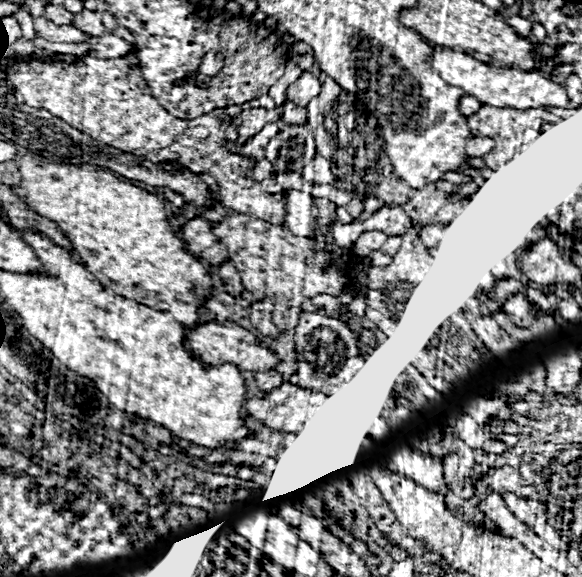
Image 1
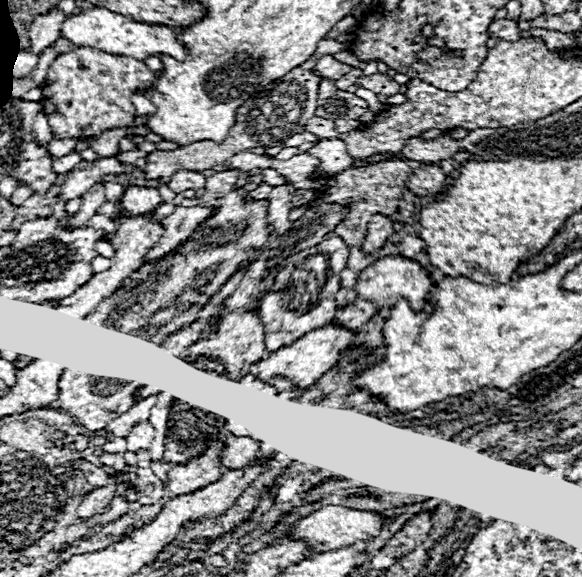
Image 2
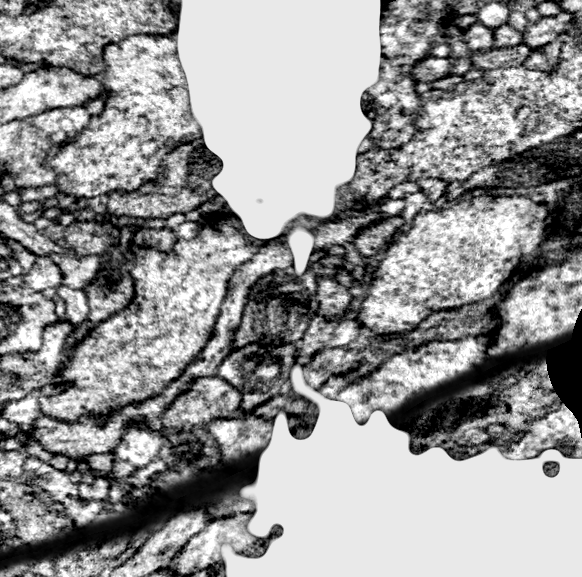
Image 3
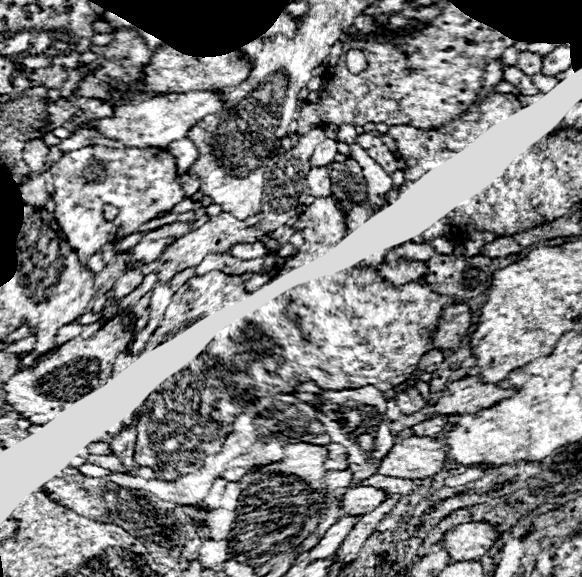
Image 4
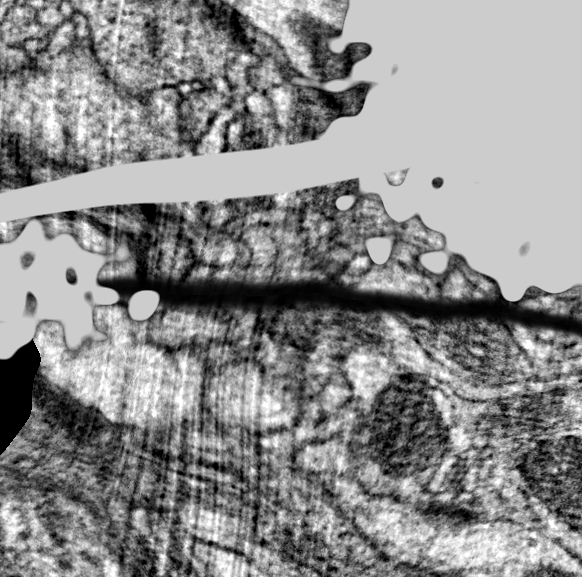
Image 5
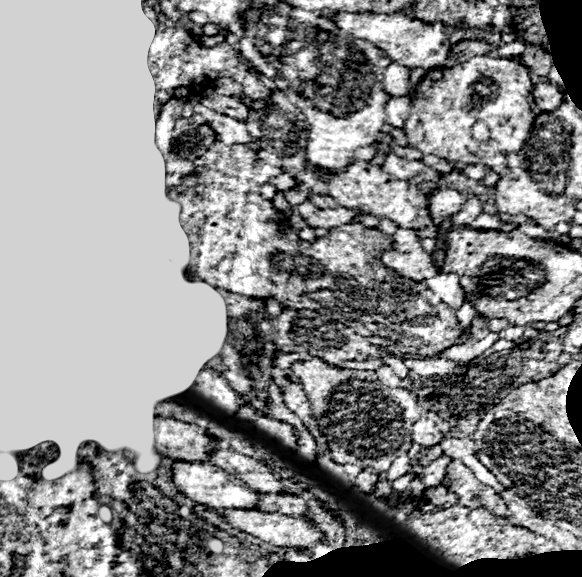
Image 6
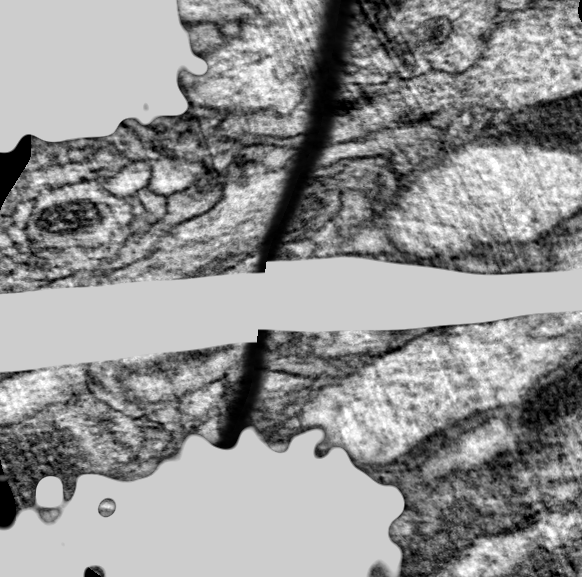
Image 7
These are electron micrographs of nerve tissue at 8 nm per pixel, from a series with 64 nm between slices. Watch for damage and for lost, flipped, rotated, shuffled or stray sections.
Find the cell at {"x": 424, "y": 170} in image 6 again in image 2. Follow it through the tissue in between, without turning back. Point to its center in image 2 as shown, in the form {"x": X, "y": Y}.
{"x": 76, "y": 184}

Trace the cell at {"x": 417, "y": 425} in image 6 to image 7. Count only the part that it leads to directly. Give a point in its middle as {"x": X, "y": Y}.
{"x": 198, "y": 403}

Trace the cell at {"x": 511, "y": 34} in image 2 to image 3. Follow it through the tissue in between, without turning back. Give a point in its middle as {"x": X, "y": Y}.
{"x": 435, "y": 70}

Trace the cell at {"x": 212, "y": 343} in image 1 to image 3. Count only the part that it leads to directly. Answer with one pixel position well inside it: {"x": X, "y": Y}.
{"x": 326, "y": 364}

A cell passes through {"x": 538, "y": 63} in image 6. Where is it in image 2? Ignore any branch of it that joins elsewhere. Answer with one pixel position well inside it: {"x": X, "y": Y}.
{"x": 44, "y": 31}

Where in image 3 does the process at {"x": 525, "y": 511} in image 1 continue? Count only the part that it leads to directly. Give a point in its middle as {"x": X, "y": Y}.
{"x": 94, "y": 487}

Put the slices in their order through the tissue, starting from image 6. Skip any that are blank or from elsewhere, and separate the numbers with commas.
6, 4, 5, 1, 2, 7, 3

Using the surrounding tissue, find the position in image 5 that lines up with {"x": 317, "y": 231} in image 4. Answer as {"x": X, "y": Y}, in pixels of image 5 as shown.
{"x": 293, "y": 236}

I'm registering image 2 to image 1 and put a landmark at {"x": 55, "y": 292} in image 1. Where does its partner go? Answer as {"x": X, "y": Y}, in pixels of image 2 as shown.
{"x": 564, "y": 300}

